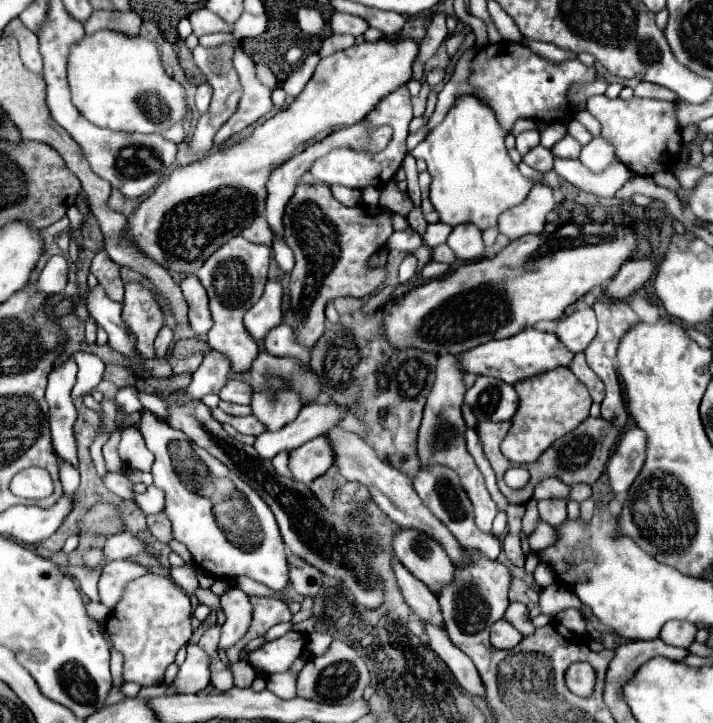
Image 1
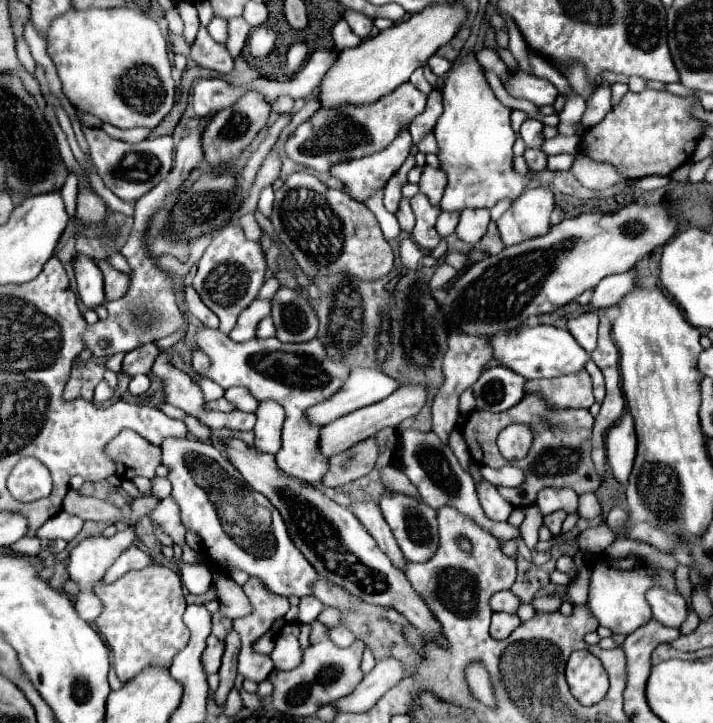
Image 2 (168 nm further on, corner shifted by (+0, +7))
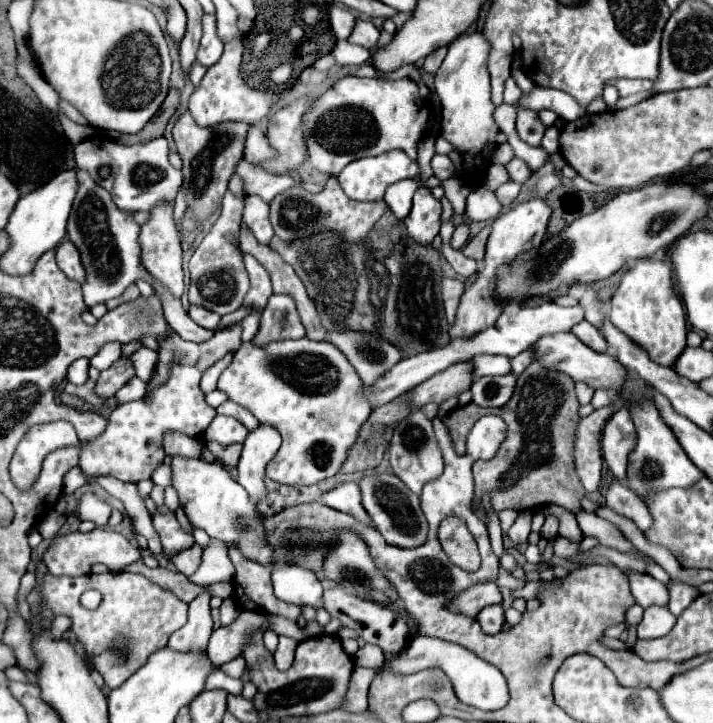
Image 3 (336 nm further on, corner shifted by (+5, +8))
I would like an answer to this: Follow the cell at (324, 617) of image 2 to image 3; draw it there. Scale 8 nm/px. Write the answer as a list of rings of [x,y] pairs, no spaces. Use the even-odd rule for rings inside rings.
[[[370,644],[370,654],[355,654],[355,664],[365,668],[377,668],[385,661],[383,651],[373,644]]]

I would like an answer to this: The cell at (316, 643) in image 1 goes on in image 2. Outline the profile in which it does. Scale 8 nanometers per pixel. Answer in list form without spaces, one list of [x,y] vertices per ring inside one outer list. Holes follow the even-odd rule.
[[[326,627],[330,641],[334,641],[340,647],[348,647],[354,641],[354,635],[346,627]]]

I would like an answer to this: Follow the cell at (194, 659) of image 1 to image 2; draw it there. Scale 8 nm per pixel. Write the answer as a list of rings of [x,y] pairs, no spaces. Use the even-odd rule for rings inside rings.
[[[208,637],[206,641],[206,649],[204,649],[204,657],[202,657],[202,663],[204,663],[204,673],[206,675],[212,675],[212,673],[218,673],[220,669],[220,659],[222,659],[222,653],[224,653],[224,643],[216,637]]]

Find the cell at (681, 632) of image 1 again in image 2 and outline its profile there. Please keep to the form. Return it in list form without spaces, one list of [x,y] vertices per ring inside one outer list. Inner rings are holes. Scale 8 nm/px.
[[[650,589],[646,595],[654,619],[660,621],[662,625],[668,625],[672,629],[680,629],[680,625],[686,621],[688,617],[688,603],[676,595],[676,593],[668,593],[664,589]]]

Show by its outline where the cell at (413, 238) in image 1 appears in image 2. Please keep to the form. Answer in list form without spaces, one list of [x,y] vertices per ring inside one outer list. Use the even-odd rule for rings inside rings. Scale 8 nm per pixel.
[[[402,199],[402,201],[400,201],[400,209],[396,211],[396,219],[398,219],[402,231],[408,231],[408,233],[410,233],[410,231],[414,229],[414,213],[412,213],[412,209],[410,209],[408,199]]]

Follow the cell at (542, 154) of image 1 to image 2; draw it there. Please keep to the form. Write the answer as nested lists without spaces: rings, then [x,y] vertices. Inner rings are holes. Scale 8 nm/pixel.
[[[526,149],[526,153],[524,153],[524,159],[526,159],[526,163],[528,163],[528,167],[532,169],[532,171],[542,171],[542,169],[546,169],[546,155],[544,155],[544,151],[542,149]]]

